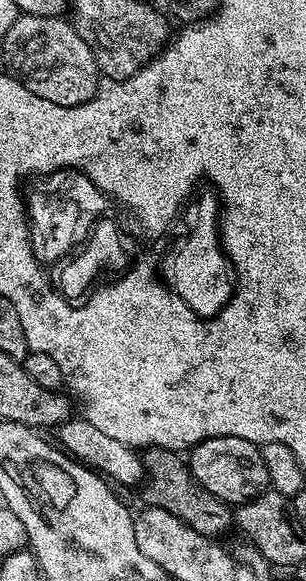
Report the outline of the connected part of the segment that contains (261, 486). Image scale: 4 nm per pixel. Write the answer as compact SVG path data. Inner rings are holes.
M217 436L198 442L189 451L189 465L192 476L202 486L235 508L261 496L271 485L262 449L254 442L241 440L241 436Z

